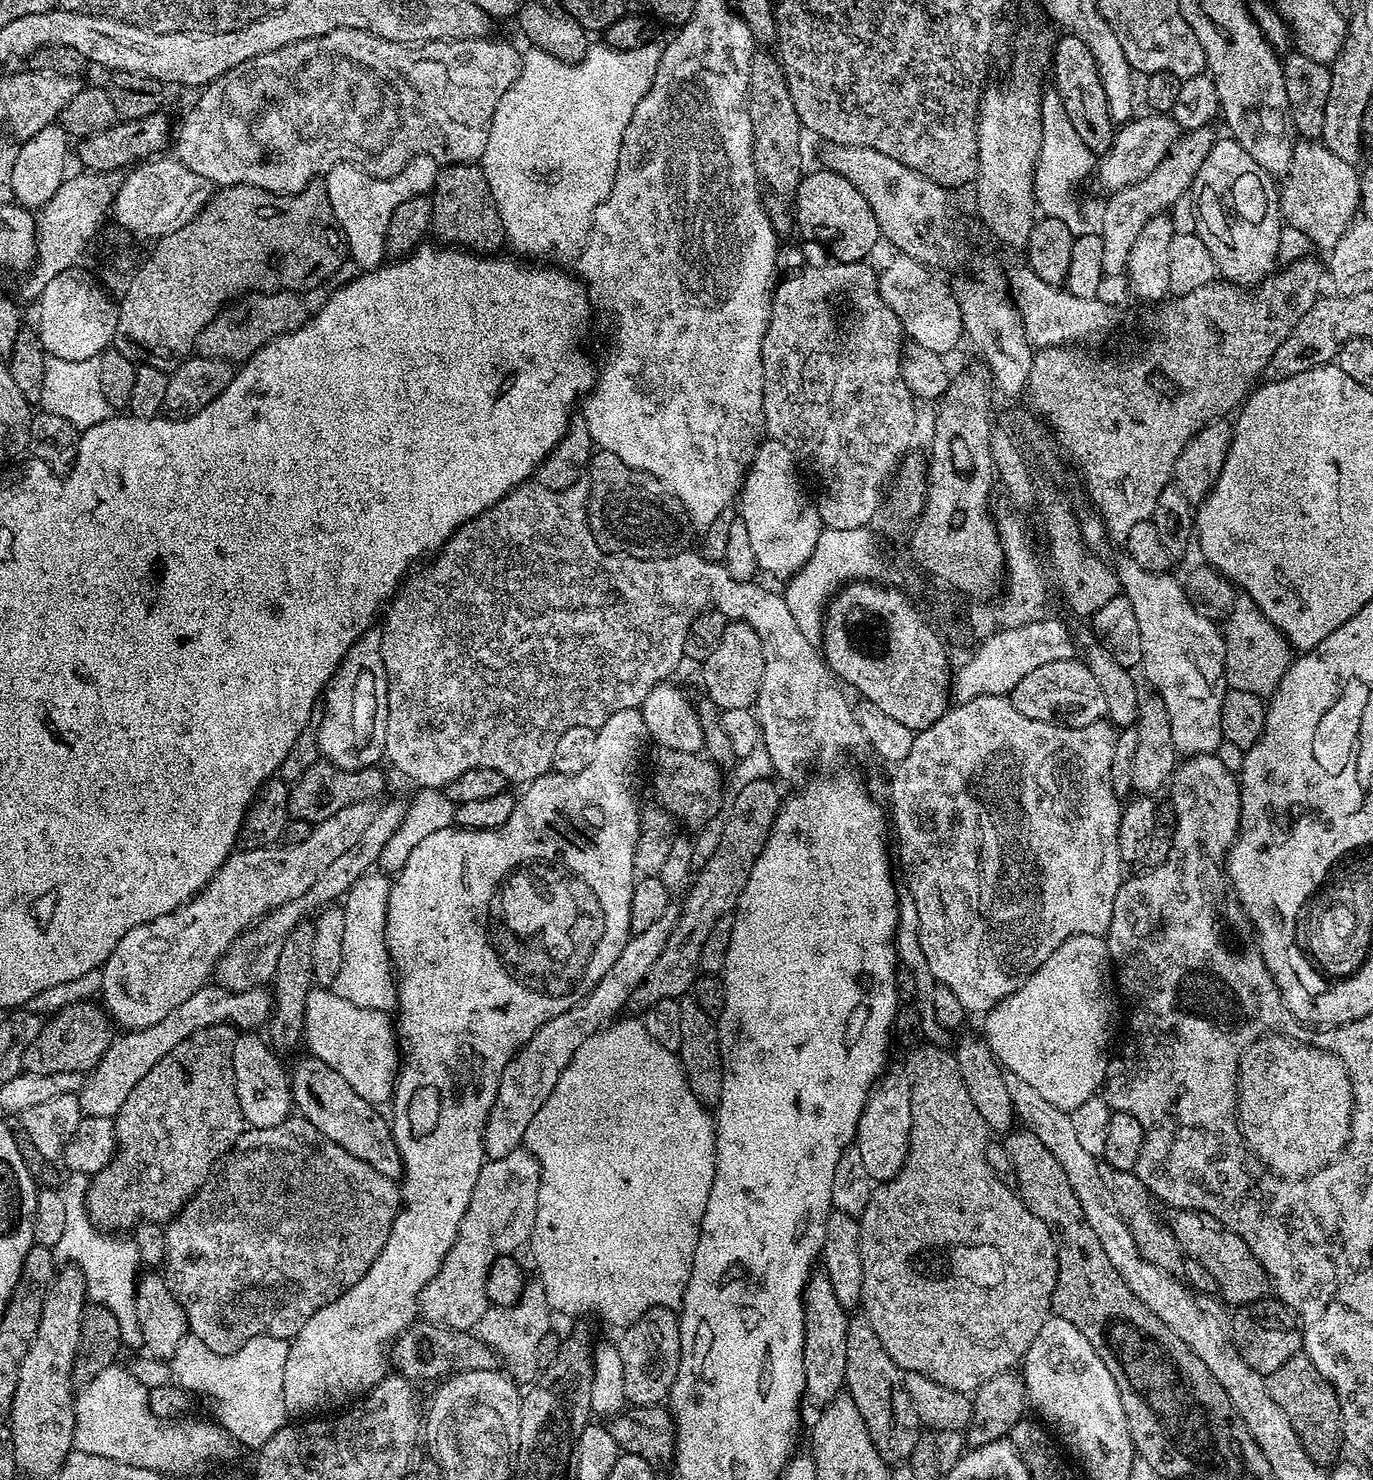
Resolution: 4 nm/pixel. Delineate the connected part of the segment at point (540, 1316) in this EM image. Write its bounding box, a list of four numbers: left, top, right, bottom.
[474,1282,553,1382]

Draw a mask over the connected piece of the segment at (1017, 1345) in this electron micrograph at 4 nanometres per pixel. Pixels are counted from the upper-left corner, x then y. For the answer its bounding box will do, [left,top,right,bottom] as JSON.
[858,1042,1058,1394]

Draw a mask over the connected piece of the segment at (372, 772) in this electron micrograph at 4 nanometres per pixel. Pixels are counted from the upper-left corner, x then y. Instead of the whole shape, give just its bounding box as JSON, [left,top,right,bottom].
[288,758,384,826]

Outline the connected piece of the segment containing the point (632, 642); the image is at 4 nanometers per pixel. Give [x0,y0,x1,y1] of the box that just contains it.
[380,478,865,790]

